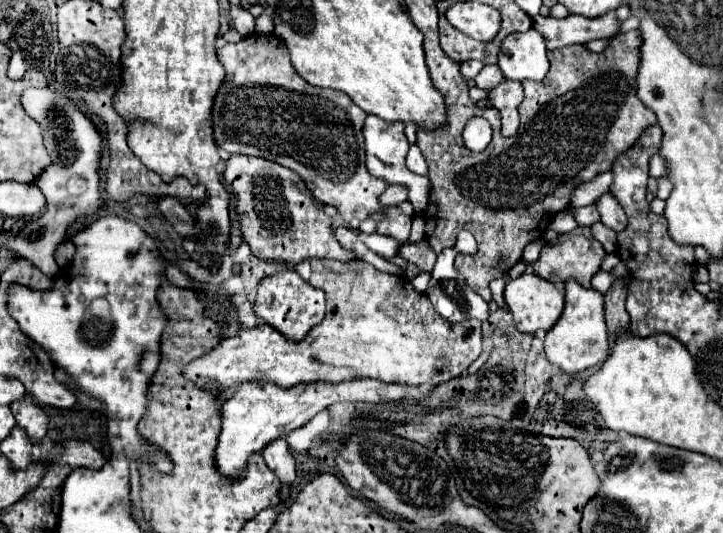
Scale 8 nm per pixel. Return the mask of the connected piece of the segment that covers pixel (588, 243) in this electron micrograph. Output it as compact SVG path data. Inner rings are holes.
M577 227L575 231L559 235L555 241L547 243L541 249L541 257L533 265L533 269L535 269L537 275L541 275L543 279L553 281L553 283L555 281L567 283L569 279L575 279L579 285L591 287L591 277L599 271L599 265L601 265L603 257L605 257L605 249L597 239L593 239L591 229L589 227Z

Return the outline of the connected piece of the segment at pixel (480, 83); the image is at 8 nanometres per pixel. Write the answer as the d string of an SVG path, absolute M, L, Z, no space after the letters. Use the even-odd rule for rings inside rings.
M485 65L481 69L481 73L475 77L475 85L483 91L491 91L495 89L499 83L503 83L507 77L503 75L503 71L499 69L499 65Z

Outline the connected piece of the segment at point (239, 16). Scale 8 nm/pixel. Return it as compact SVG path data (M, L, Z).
M232 5L231 17L233 17L233 25L235 25L235 29L237 29L243 37L247 37L247 35L255 33L255 27L253 27L255 17L253 17L249 11L241 9L241 6L239 5Z

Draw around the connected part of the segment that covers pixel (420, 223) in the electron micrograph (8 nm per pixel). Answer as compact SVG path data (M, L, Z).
M416 216L413 219L409 242L417 242L424 238L426 219L423 216Z

